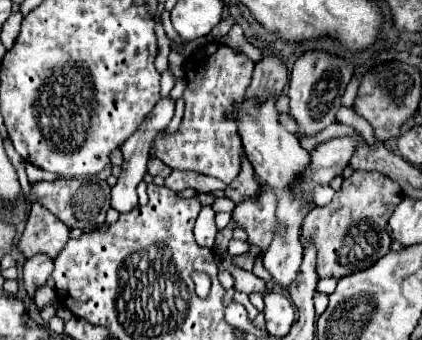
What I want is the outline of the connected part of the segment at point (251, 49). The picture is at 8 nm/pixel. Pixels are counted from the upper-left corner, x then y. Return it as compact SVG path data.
M235 24L235 26L231 28L231 32L229 32L227 36L223 36L223 38L221 38L221 42L223 42L223 44L227 44L229 48L239 50L241 54L249 56L253 62L259 62L259 60L263 58L263 54L261 54L255 46L251 46L251 44L247 42L247 38L243 36L243 30L241 30L241 26L239 26L239 24Z

